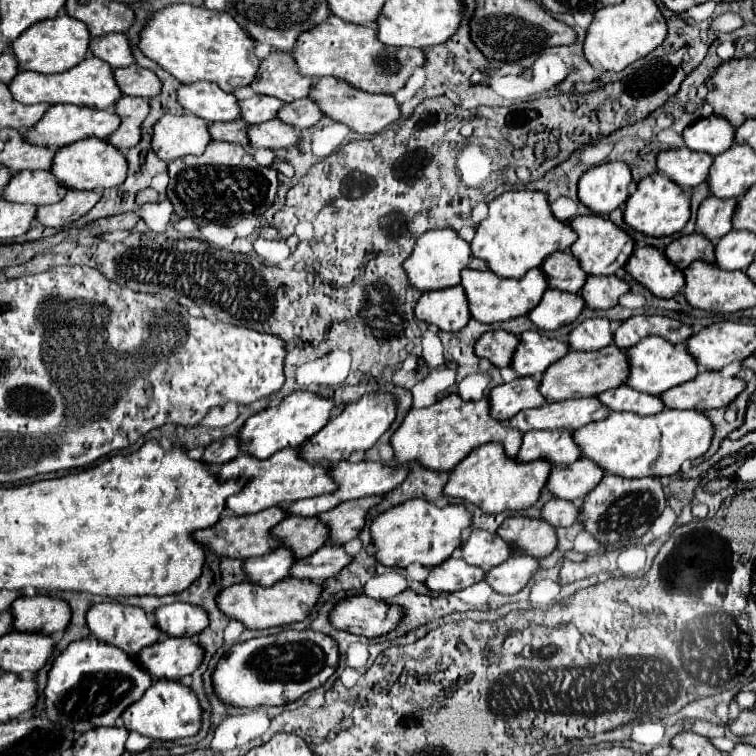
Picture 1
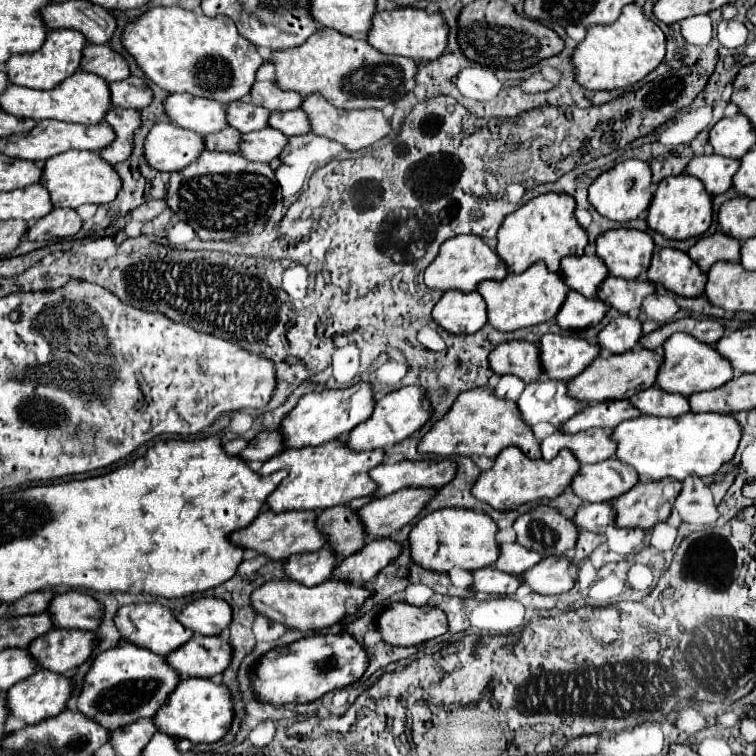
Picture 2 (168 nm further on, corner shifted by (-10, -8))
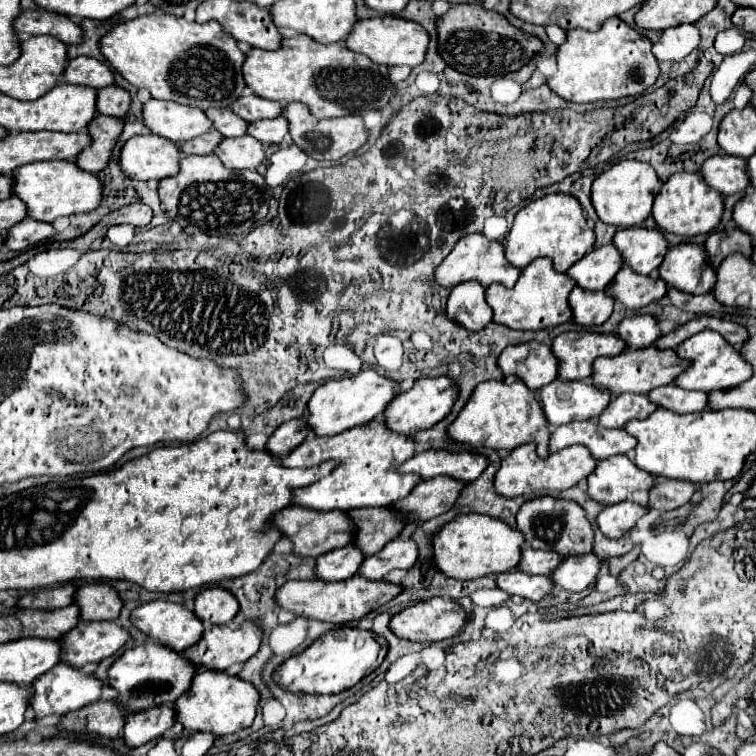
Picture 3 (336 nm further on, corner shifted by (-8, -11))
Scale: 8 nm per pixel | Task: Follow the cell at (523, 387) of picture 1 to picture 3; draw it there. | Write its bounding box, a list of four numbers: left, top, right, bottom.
[539,379,611,427]

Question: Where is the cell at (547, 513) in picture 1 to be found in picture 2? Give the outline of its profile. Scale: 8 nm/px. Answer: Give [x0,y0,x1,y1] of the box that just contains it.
[573,502,615,534]

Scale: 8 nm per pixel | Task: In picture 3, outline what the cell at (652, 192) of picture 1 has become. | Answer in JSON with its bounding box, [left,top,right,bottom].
[653,173,723,237]

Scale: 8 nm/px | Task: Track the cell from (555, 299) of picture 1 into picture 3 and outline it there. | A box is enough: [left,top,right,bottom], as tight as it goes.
[569,287,613,327]

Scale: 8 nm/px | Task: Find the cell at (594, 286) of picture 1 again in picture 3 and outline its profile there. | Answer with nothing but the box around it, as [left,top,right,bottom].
[605,267,667,309]

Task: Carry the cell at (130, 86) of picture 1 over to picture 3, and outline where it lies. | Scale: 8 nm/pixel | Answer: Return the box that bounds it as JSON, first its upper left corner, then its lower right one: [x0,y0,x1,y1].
[97,85,131,117]

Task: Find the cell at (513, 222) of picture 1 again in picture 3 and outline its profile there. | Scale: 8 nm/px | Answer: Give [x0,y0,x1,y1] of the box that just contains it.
[505,193,595,273]

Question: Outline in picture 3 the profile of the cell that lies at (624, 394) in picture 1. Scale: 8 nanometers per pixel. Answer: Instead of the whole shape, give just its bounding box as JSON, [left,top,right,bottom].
[647,383,707,415]

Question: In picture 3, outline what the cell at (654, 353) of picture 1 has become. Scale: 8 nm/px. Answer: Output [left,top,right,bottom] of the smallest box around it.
[673,331,753,391]

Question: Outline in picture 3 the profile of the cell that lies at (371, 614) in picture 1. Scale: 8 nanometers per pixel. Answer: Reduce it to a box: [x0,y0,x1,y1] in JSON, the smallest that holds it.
[389,597,465,643]

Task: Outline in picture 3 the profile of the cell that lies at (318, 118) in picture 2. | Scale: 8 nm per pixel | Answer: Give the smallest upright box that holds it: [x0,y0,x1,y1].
[283,103,369,161]

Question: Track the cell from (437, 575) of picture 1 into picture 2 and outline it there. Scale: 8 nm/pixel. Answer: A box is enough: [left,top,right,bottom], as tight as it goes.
[471,568,523,596]

